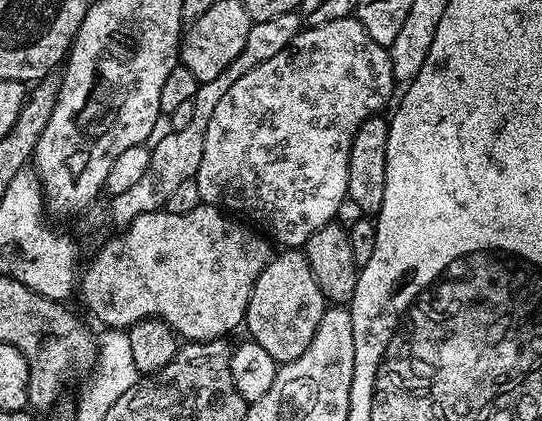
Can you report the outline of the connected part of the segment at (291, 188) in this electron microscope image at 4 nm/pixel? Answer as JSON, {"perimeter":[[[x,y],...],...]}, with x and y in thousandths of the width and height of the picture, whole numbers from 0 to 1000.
{"perimeter":[[[653,38],[631,40],[603,50],[596,59],[574,59],[554,67],[552,78],[537,95],[504,140],[489,140],[474,159],[467,159],[415,226],[408,233],[408,245],[393,254],[393,273],[386,283],[386,302],[378,311],[378,359],[371,368],[371,397],[360,409],[358,428],[367,447],[367,473],[376,487],[395,487],[439,511],[443,518],[458,520],[465,515],[472,525],[472,537],[487,534],[494,544],[491,551],[502,565],[509,563],[522,587],[559,587],[579,553],[596,534],[609,534],[620,523],[624,492],[633,475],[640,473],[640,409],[644,406],[644,368],[648,366],[648,342],[655,328],[659,302],[681,280],[708,266],[714,238],[721,230],[721,219],[732,209],[725,159],[720,154],[720,131],[716,119],[705,107],[697,107],[673,74],[673,64]]]}

